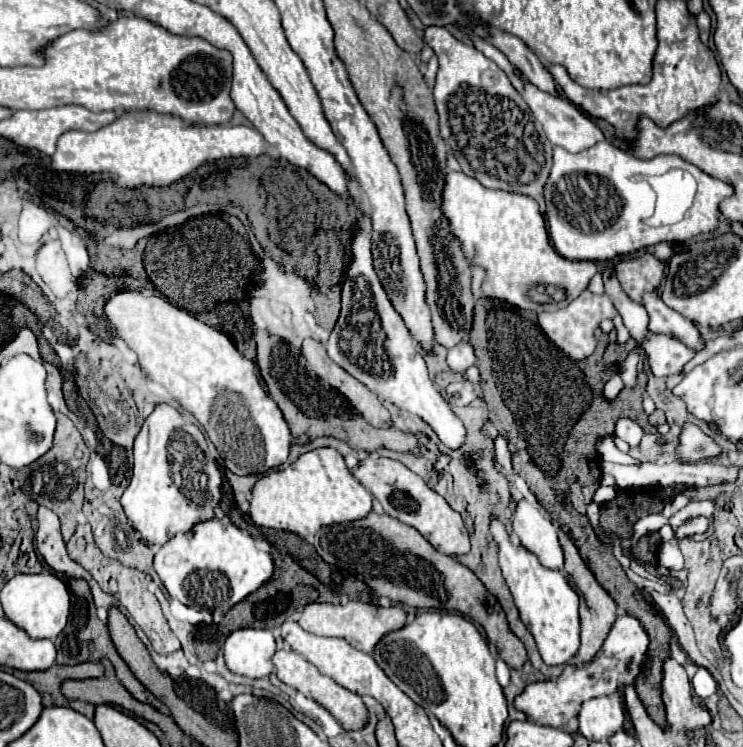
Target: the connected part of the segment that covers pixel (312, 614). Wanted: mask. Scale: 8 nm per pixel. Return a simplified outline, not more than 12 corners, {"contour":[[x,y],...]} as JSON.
{"contour":[[312,603],[302,629],[372,653],[406,625],[398,605]]}

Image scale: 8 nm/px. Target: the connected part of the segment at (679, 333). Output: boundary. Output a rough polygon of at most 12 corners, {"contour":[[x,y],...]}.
{"contour":[[644,295],[650,333],[670,335],[696,351],[704,347],[694,323]]}

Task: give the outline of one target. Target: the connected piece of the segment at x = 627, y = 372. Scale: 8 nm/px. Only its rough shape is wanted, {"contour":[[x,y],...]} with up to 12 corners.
{"contour":[[642,343],[626,355],[618,375],[624,387],[634,389],[638,383],[638,357]]}

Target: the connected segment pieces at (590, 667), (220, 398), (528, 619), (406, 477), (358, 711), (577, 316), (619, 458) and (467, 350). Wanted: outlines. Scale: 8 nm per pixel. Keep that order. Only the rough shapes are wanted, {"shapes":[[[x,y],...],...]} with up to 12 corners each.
{"shapes":[[[620,611],[600,653],[538,681],[514,705],[566,727],[582,701],[634,685],[650,637]],[[160,293],[104,305],[146,375],[202,423],[228,471],[292,441],[254,363]],[[496,515],[498,563],[546,665],[580,647],[580,599]],[[400,461],[352,475],[442,555],[470,551],[462,517]],[[278,651],[280,681],[320,703],[346,731],[368,723],[356,693],[294,651]],[[584,289],[538,323],[570,359],[594,353],[594,331],[618,309]],[[612,437],[598,441],[604,461],[624,465],[636,463],[634,457],[616,449]],[[468,341],[448,349],[448,365],[464,375],[476,363]]]}

